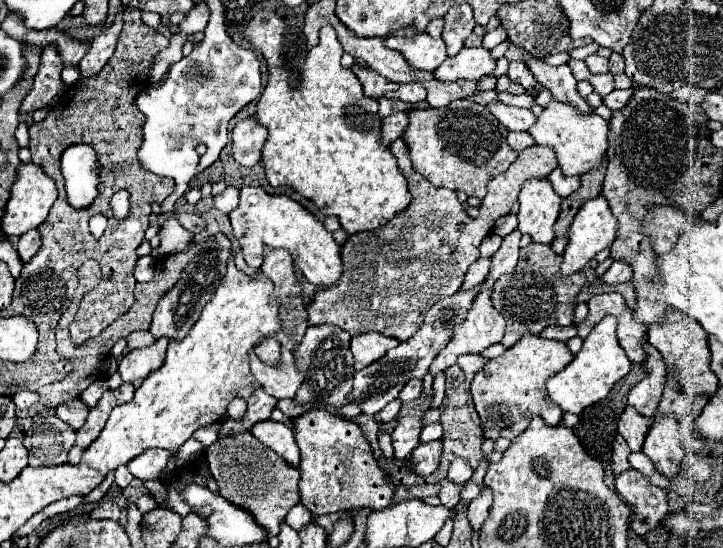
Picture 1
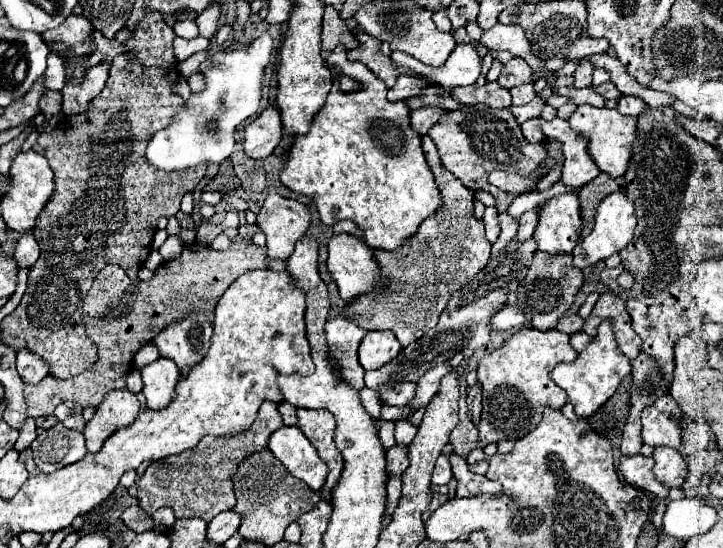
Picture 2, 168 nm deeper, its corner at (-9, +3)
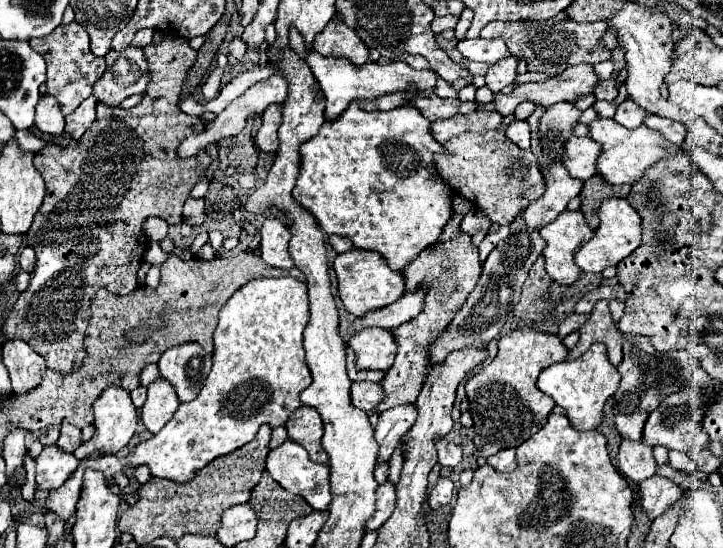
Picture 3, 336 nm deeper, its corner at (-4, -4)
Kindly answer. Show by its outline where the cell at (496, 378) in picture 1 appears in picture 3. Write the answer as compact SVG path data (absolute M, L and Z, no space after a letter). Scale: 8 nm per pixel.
M529 326L501 336L499 352L493 362L471 376L465 386L473 418L475 456L487 458L499 450L517 448L545 426L555 402L537 388L537 376L547 366L565 360L567 352L559 336L537 332Z

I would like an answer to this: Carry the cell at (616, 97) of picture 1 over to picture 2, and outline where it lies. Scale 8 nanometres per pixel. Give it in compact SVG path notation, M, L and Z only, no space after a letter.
M622 95L620 99L618 99L618 111L622 113L622 115L640 115L642 111L644 111L644 107L646 107L646 103L640 99L640 97L636 97L636 95Z

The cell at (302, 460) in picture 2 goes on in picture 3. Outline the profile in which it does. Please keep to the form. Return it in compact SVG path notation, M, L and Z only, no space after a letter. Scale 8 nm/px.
M287 440L279 448L271 450L267 456L267 472L271 478L285 488L291 494L299 494L305 498L305 502L315 508L315 510L327 510L331 504L331 488L329 488L329 466L327 464L317 464L309 460L307 450L303 450L301 444L295 444Z

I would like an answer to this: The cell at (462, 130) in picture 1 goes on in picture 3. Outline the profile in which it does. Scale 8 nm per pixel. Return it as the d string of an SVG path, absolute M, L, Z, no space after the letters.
M487 130L483 134L467 132L447 140L443 146L447 154L435 156L443 180L447 180L457 194L479 206L493 224L511 224L527 204L543 194L543 174L537 168L537 158L531 150L511 144L501 130Z

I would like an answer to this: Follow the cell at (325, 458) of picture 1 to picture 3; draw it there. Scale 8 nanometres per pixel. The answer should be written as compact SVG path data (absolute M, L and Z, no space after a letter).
M301 406L297 408L287 424L287 434L293 442L301 444L307 452L309 452L309 458L313 462L319 462L319 464L329 464L329 456L325 454L323 446L321 446L321 436L323 436L323 420L319 416L319 412L311 406Z

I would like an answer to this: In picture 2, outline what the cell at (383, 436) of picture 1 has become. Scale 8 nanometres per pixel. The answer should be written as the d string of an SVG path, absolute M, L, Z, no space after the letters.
M401 476L390 478L387 483L387 506L385 514L388 517L391 517L395 509L398 506L402 489L402 478Z

